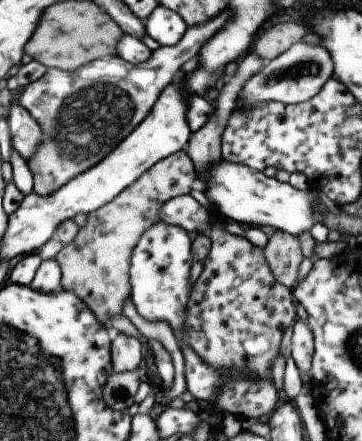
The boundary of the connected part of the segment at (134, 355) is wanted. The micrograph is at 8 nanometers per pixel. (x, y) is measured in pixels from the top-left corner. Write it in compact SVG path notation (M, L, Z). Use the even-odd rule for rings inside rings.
M119 334L111 342L111 360L116 373L136 372L143 363L142 343L126 334Z

